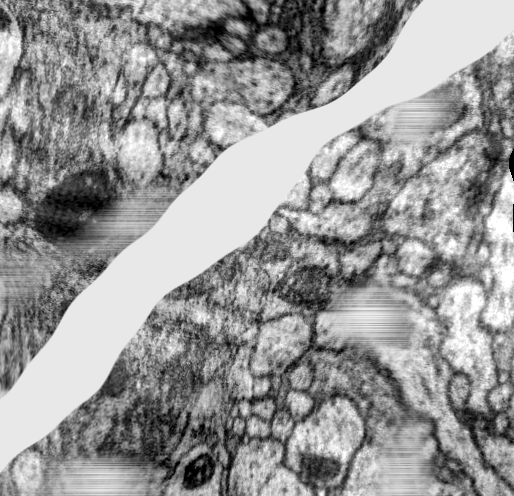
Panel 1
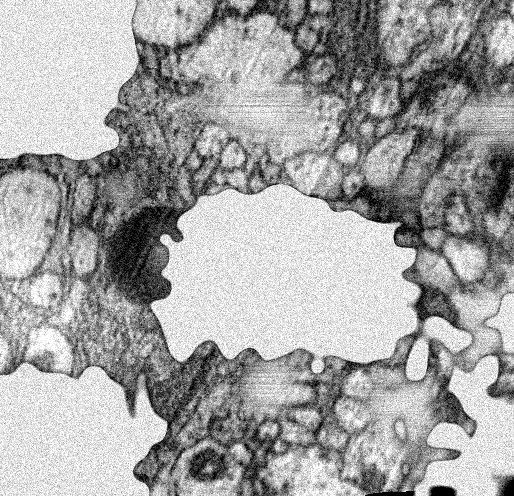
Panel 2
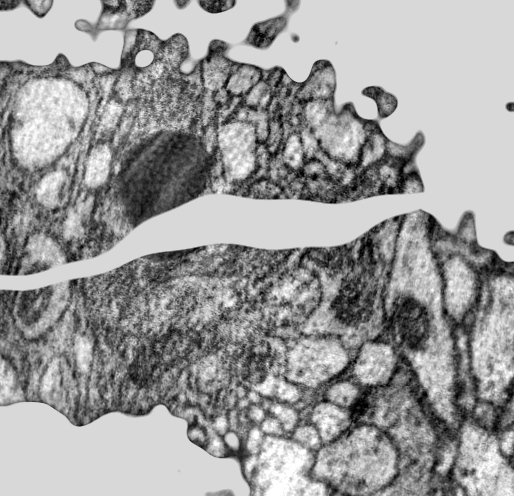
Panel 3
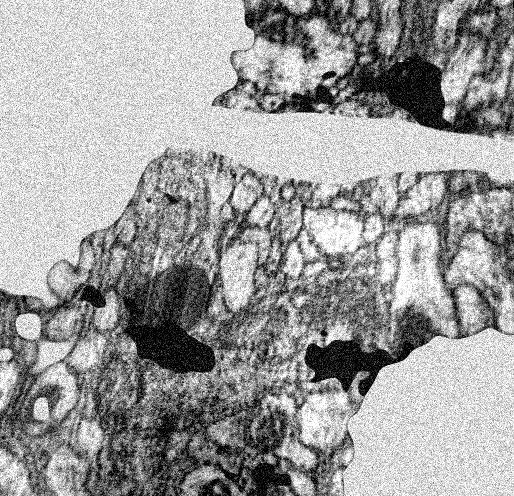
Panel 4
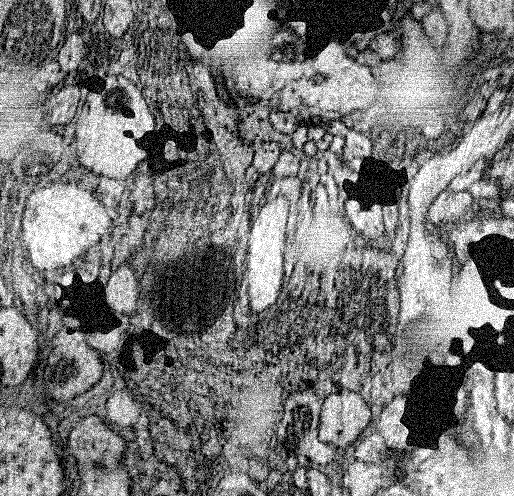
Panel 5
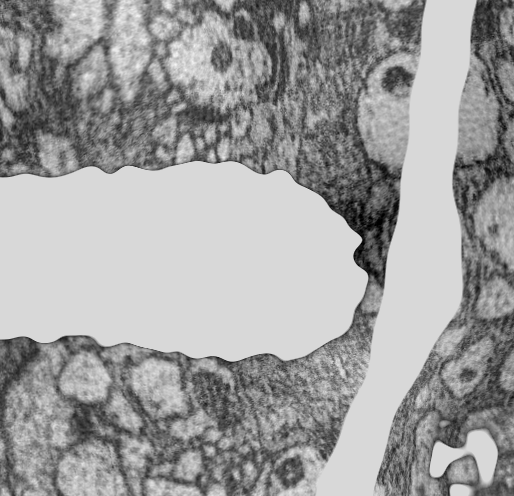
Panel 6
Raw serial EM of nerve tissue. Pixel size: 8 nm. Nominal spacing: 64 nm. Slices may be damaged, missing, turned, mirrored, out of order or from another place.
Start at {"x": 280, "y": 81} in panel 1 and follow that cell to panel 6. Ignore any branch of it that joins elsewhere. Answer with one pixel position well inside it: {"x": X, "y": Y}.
{"x": 166, "y": 128}

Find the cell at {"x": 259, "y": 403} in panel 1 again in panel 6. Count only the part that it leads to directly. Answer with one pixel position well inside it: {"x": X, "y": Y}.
{"x": 190, "y": 466}

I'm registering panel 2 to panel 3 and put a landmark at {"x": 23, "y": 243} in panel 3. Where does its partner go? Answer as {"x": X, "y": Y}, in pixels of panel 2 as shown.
{"x": 25, "y": 335}

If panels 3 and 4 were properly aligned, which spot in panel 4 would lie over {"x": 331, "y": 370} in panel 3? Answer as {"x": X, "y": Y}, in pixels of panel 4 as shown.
{"x": 341, "y": 430}

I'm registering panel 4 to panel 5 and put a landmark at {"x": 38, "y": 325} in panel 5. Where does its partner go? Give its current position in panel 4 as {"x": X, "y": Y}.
{"x": 24, "y": 358}

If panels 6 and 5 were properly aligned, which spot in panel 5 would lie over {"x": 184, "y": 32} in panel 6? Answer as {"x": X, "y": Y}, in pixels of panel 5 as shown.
{"x": 368, "y": 70}

